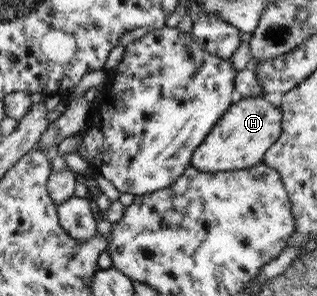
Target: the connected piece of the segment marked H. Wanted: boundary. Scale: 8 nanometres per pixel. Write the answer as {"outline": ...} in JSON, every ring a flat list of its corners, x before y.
{"outline":[[264,96,238,98,230,106,227,119,215,127,215,131,207,134,207,143,195,152,195,159,191,158,190,165,203,173,216,171,235,171,247,169,262,163,269,149,278,141,282,134,282,110,265,100]]}

